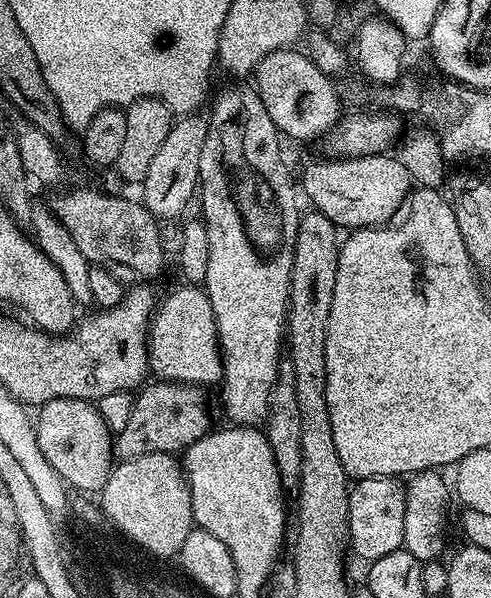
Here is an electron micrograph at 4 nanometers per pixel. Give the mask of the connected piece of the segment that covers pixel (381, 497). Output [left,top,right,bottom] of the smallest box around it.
[347,475,406,561]

